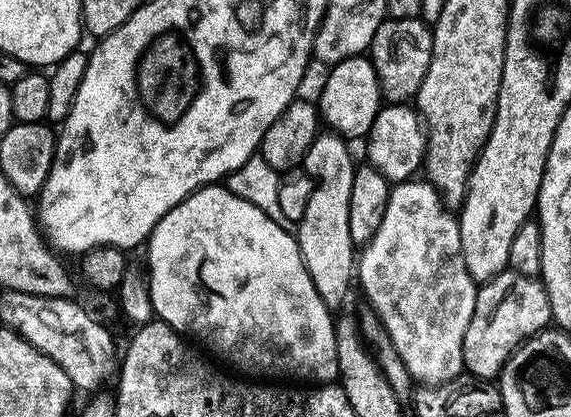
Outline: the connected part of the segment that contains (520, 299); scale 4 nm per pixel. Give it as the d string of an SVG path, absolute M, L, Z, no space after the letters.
M509 269L501 271L497 277L490 282L478 287L478 300L472 313L472 321L468 321L468 329L464 333L462 342L462 365L467 372L478 378L478 381L494 381L501 376L502 369L510 359L511 355L530 338L537 335L539 331L549 328L552 320L550 317L550 306L546 289L537 278L525 279L520 273Z

